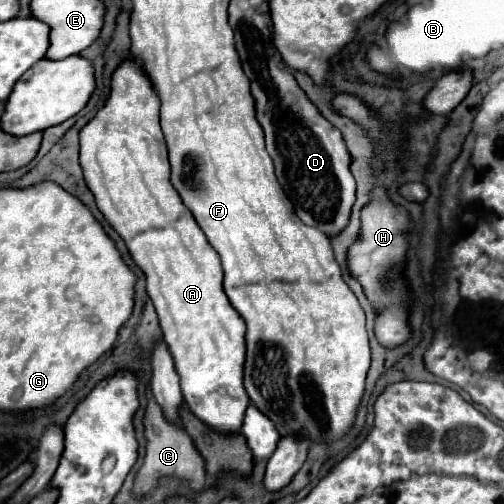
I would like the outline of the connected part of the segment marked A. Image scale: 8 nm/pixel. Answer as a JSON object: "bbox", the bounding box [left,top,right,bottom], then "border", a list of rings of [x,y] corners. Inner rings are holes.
{"bbox":[80,59,250,431],"border":[[[134,59],[122,63],[112,75],[112,91],[106,105],[80,131],[80,165],[84,169],[86,185],[96,197],[100,213],[124,239],[134,263],[146,275],[146,289],[156,307],[164,343],[170,347],[170,355],[174,355],[186,405],[194,411],[194,415],[198,415],[198,419],[210,423],[214,431],[240,431],[246,407],[250,405],[250,397],[242,387],[246,323],[242,323],[242,317],[230,307],[230,301],[222,291],[224,273],[218,253],[208,245],[208,239],[190,215],[190,209],[182,203],[170,183],[170,165],[164,135],[160,131],[158,109],[158,95],[140,65],[134,63]]]}

